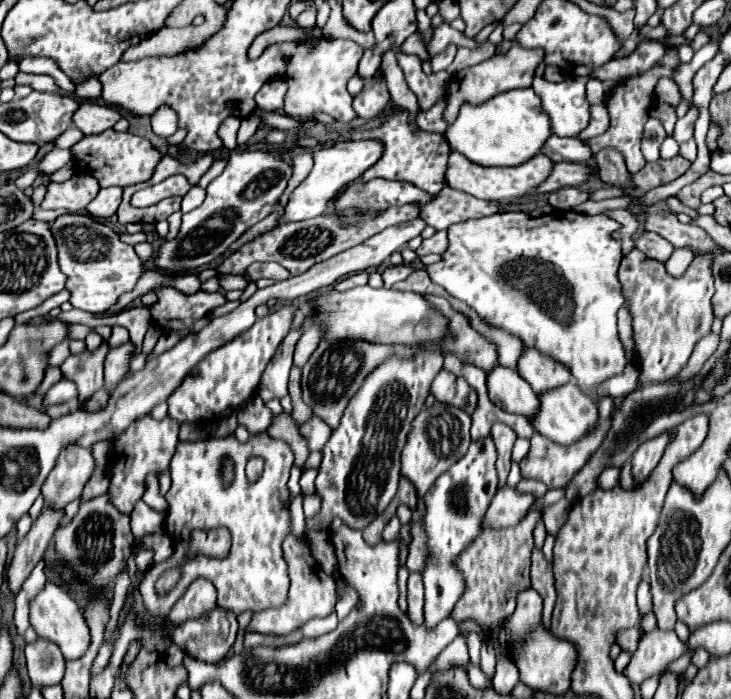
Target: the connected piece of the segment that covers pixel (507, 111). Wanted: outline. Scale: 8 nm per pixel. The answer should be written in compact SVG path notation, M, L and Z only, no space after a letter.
M533 88L509 90L485 100L481 104L463 104L457 120L447 126L445 138L451 150L461 152L467 160L481 166L517 166L537 154L543 142L549 138L551 126L541 112L541 100Z

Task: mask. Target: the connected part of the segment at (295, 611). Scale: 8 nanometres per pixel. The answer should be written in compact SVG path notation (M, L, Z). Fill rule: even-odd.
M293 534L287 536L285 542L283 542L283 550L285 550L285 560L287 560L289 578L291 578L287 602L281 608L257 612L257 616L251 618L245 632L259 632L259 634L265 634L265 636L269 636L269 634L287 636L287 634L299 630L311 618L327 618L327 616L333 614L333 608L335 608L335 602L337 602L335 580L321 570L317 560L313 560L305 538L303 536L299 538L299 536L293 536Z

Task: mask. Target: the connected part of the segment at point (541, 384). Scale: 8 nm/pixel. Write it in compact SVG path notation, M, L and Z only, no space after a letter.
M525 348L517 362L517 372L531 384L531 388L541 394L545 390L563 386L571 380L569 368L565 368L561 362L543 356L535 348Z

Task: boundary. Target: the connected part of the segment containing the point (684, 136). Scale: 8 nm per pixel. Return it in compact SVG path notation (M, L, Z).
M689 108L689 112L677 120L675 124L675 130L673 130L673 138L683 144L685 140L689 140L693 136L693 124L697 120L697 110L695 108Z

